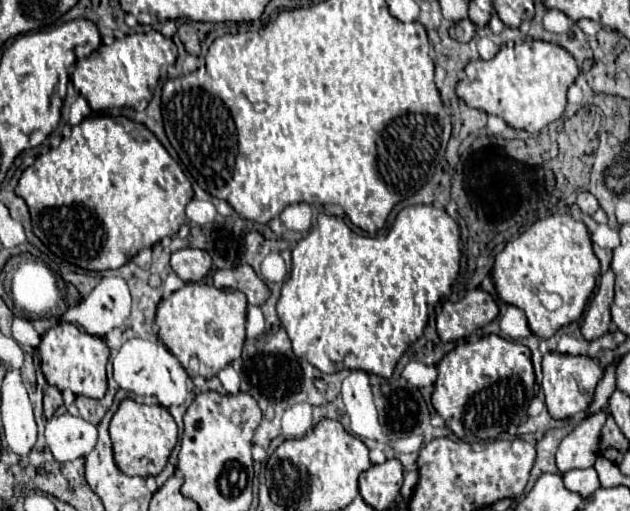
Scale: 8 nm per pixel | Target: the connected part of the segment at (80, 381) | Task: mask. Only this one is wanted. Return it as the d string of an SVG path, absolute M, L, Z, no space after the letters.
M59 324L49 328L39 344L41 354L41 370L49 384L59 390L71 390L77 396L103 398L107 390L105 366L109 360L109 348L101 338L89 336L87 332L77 330L73 324Z

